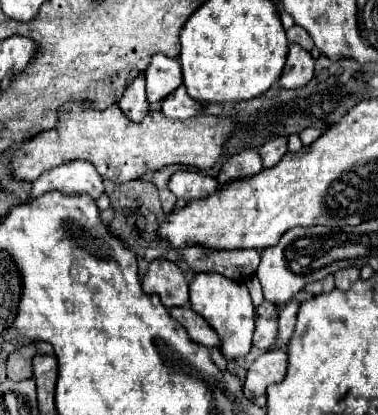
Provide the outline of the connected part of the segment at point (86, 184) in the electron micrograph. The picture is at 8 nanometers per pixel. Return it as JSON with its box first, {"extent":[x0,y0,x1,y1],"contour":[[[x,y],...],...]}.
{"extent":[31,161,103,199],"contour":[[[67,161],[45,173],[41,173],[31,187],[31,199],[47,193],[49,189],[59,189],[63,193],[87,193],[93,199],[103,195],[103,179],[89,161]]]}

